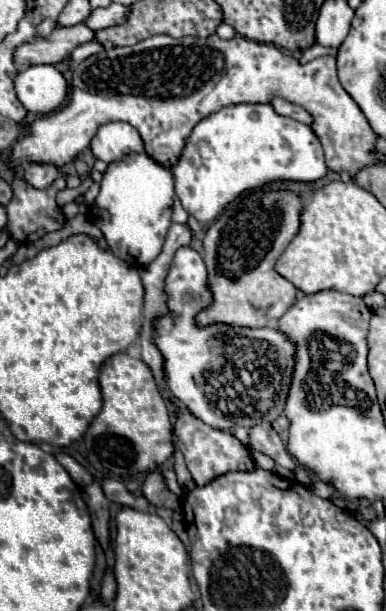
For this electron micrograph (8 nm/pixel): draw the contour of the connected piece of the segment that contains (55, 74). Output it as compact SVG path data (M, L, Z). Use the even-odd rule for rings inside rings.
M32 65L18 73L16 93L20 103L36 115L48 115L68 101L70 85L54 65Z

